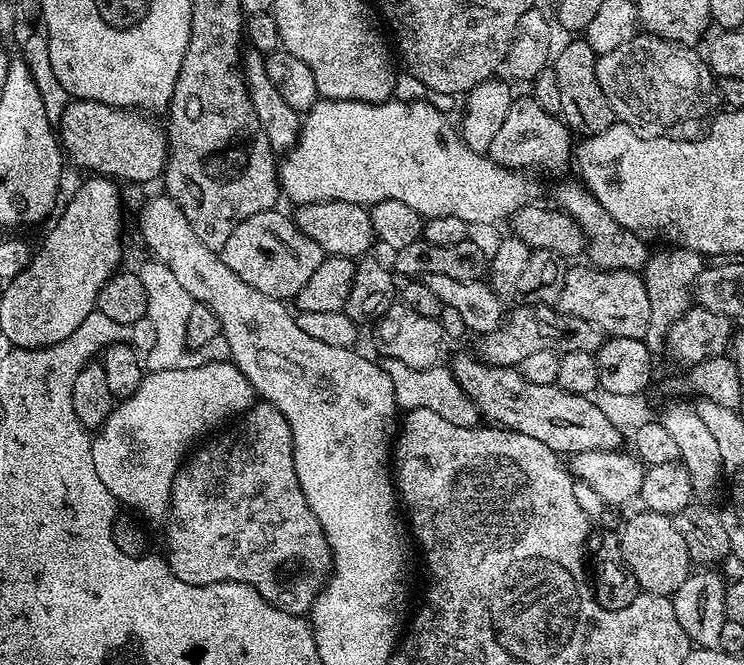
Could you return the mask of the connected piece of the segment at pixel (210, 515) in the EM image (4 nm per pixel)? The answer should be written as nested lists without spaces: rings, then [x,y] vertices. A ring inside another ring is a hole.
[[[267,402],[253,403],[251,408],[244,412],[232,425],[234,426],[229,432],[221,431],[219,433],[221,436],[217,440],[202,445],[200,449],[197,447],[195,449],[195,452],[197,451],[196,456],[194,454],[189,455],[180,465],[180,471],[176,473],[172,483],[172,503],[166,517],[166,523],[168,523],[168,552],[166,551],[168,565],[174,575],[187,584],[217,584],[223,580],[249,584],[251,588],[258,590],[258,594],[262,594],[262,598],[266,598],[266,602],[270,602],[275,608],[289,612],[291,616],[304,616],[311,613],[312,603],[315,602],[317,594],[323,589],[324,581],[330,575],[332,553],[324,537],[322,526],[315,514],[308,508],[304,491],[296,477],[294,454],[292,453],[292,431],[282,413],[273,404]]]

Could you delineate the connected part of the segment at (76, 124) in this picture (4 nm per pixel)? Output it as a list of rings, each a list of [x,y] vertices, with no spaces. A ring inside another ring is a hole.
[[[69,99],[68,105],[58,121],[58,140],[63,151],[80,168],[89,168],[89,173],[99,174],[104,178],[133,180],[136,184],[144,184],[147,180],[161,179],[164,163],[168,160],[169,135],[163,123],[156,120],[143,120],[139,111],[131,108],[115,108],[93,100]]]

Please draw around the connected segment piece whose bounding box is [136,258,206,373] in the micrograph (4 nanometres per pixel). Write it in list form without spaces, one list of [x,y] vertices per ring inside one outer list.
[[[154,258],[148,260],[136,272],[146,289],[147,316],[153,321],[156,333],[154,347],[143,357],[144,369],[147,373],[158,373],[200,367],[205,363],[205,357],[189,350],[187,343],[190,310],[195,300],[168,266]]]

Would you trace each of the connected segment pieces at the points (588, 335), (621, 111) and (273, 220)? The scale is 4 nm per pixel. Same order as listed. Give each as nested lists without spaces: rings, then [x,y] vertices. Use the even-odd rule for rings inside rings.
[[[520,306],[516,313],[509,315],[505,323],[493,332],[485,332],[479,337],[478,355],[490,366],[497,368],[516,368],[530,354],[538,350],[552,350],[560,354],[565,352],[595,352],[606,339],[598,326],[573,316],[565,316],[548,306]]]
[[[637,34],[630,38],[630,42],[618,46],[618,50],[610,50],[610,54],[597,56],[598,86],[602,86],[602,94],[606,94],[606,102],[610,102],[617,121],[629,124],[637,130],[654,130],[655,135],[668,136],[672,140],[697,139],[709,119],[708,111],[712,108],[712,96],[714,100],[717,95],[718,84],[705,57],[701,53],[699,56],[696,51],[697,49],[692,46],[675,44],[657,36]]]
[[[273,210],[254,214],[246,218],[246,222],[234,226],[234,234],[226,238],[222,255],[223,267],[234,270],[244,284],[262,290],[262,294],[270,298],[288,302],[295,298],[302,286],[306,286],[306,282],[310,282],[326,254],[314,238],[302,234],[291,215],[283,216],[280,210]]]

